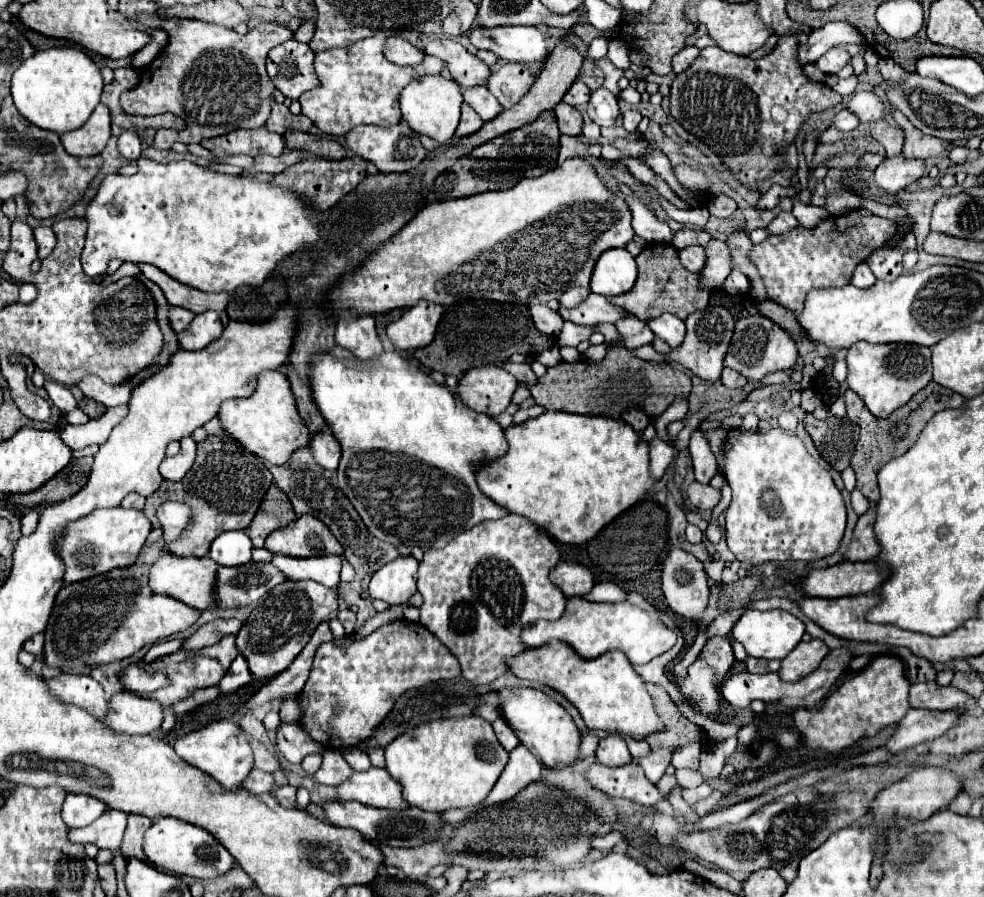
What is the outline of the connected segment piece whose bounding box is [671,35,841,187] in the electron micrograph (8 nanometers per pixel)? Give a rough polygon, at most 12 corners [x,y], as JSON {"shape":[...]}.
{"shape":[[779,37],[707,47],[671,115],[757,187],[809,113],[841,101]]}

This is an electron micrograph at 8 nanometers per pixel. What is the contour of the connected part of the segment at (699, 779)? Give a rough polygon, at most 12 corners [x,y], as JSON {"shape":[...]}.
{"shape":[[677,769],[675,777],[681,787],[697,787],[703,775],[691,769]]}

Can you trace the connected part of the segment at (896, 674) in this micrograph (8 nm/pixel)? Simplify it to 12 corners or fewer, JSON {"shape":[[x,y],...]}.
{"shape":[[879,655],[793,719],[839,753],[909,709],[899,657]]}

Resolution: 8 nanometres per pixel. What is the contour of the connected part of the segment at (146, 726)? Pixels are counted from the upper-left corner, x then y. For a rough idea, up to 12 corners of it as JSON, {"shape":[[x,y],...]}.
{"shape":[[121,691],[109,701],[107,727],[127,735],[153,733],[163,705]]}

